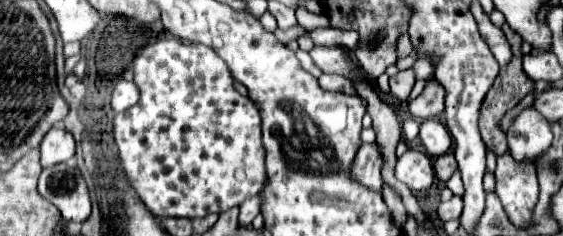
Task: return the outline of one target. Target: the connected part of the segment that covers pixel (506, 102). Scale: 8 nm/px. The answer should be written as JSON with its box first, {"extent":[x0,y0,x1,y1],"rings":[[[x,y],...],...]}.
{"extent":[480,26,534,156],"rings":[[[502,26],[502,30],[504,30],[508,42],[510,42],[510,48],[512,48],[512,54],[514,54],[514,56],[512,56],[510,64],[500,70],[500,76],[496,78],[492,90],[488,92],[488,96],[486,96],[484,104],[482,104],[482,112],[480,112],[480,132],[482,132],[482,140],[484,140],[484,144],[486,144],[490,150],[496,152],[496,156],[502,156],[502,152],[508,150],[506,134],[504,134],[504,132],[500,130],[500,126],[498,126],[498,124],[500,124],[500,118],[502,118],[510,108],[514,108],[526,94],[534,92],[534,80],[530,80],[530,78],[526,76],[526,72],[522,70],[522,58],[524,58],[524,54],[520,52],[522,38],[520,38],[510,26]]]}

